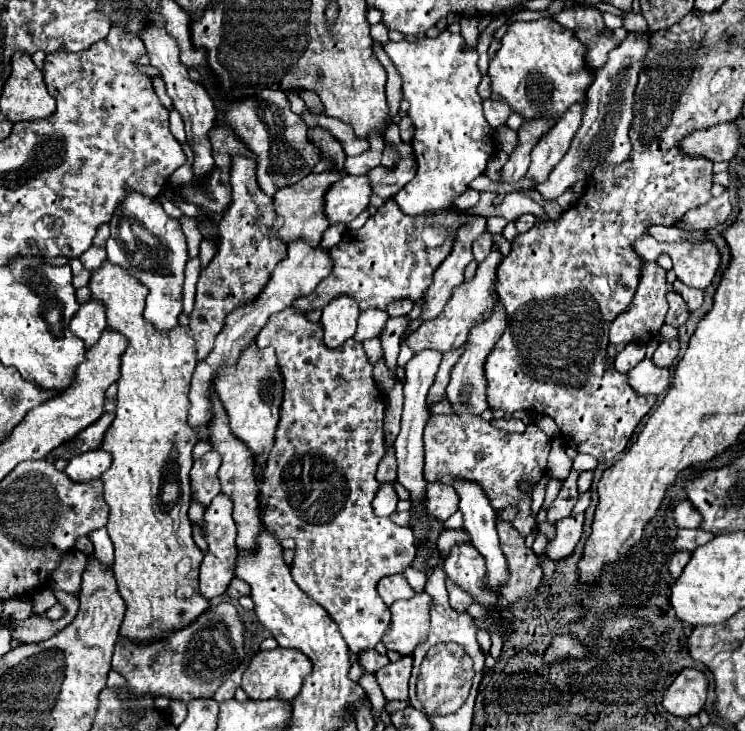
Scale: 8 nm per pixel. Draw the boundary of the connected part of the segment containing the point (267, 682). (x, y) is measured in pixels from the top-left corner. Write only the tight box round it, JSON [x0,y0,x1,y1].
[242,648,310,700]

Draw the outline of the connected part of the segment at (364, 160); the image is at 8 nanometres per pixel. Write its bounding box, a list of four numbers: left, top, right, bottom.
[344,132,384,175]

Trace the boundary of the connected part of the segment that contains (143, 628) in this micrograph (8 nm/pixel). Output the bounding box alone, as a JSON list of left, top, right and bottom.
[88,260,208,640]

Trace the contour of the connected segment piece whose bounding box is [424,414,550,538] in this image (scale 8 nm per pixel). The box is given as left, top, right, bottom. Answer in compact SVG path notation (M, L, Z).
M434 414L424 428L424 478L428 482L442 482L454 486L454 480L472 480L482 486L494 510L504 510L514 506L518 510L516 518L510 522L520 536L528 536L536 526L536 516L532 514L530 492L522 490L522 482L538 484L546 472L546 458L550 452L550 438L538 428L528 426L524 434L508 434L497 430L482 416L474 414Z

